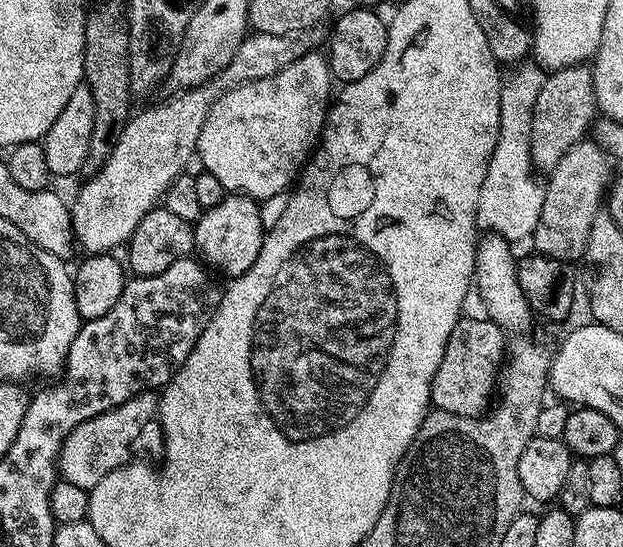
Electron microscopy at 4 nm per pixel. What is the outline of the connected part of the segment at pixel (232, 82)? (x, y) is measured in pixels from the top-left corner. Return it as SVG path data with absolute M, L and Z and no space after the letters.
M255 31L249 32L244 42L234 51L234 59L226 63L226 67L212 80L204 85L193 89L186 89L172 95L169 101L161 105L152 105L141 113L133 112L129 116L126 127L106 163L96 173L87 178L88 182L76 193L76 202L71 202L72 210L72 236L75 244L85 250L85 254L107 253L116 251L116 248L123 246L131 237L138 223L151 209L157 208L158 202L163 198L164 193L174 183L174 179L180 176L189 168L188 160L193 160L196 153L198 135L202 135L202 123L206 123L206 115L210 115L210 107L226 91L230 91L235 85L243 85L245 81L257 81L266 79L278 71L282 71L290 63L294 63L309 51L315 50L316 45L322 41L322 37L316 31L305 31L291 37L279 37L278 35L266 35Z

